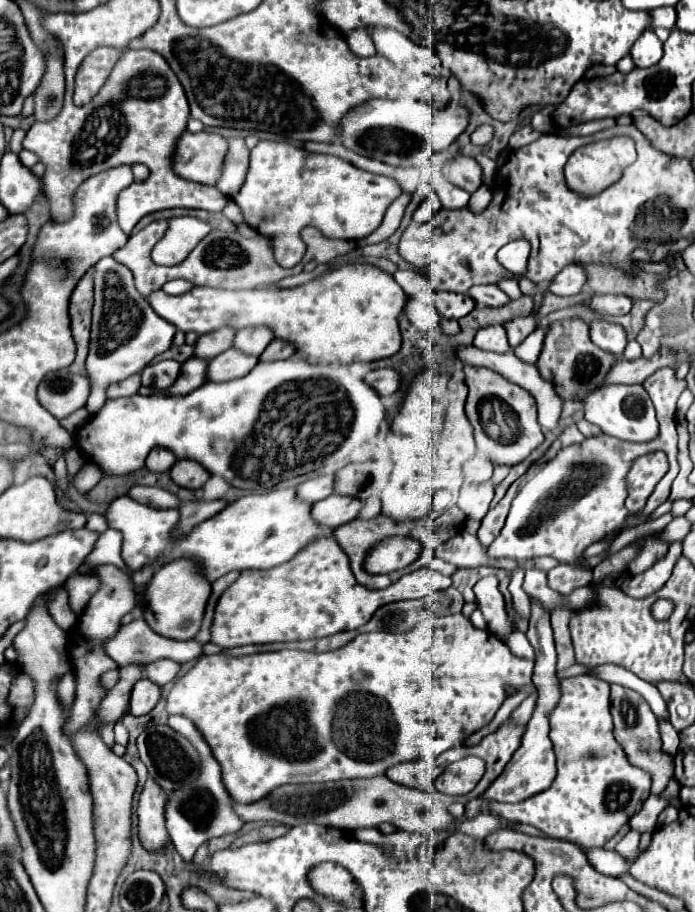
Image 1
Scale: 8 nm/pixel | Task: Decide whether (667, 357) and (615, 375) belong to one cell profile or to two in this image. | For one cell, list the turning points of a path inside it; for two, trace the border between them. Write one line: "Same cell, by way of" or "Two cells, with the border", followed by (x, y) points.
Same cell, by way of (631, 375)

